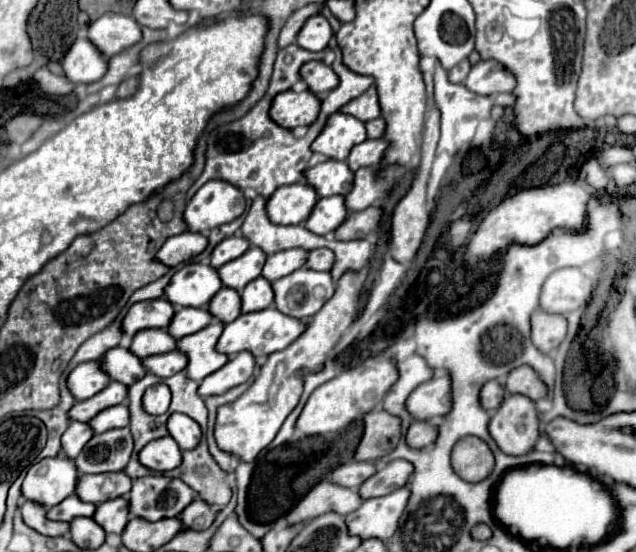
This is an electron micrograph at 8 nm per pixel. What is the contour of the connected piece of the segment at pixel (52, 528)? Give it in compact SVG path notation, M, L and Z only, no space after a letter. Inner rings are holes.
M24 502L22 504L22 518L24 522L34 528L36 532L44 534L44 536L64 536L68 534L70 530L70 524L68 522L54 522L54 520L48 520L46 518L46 508L38 502Z

